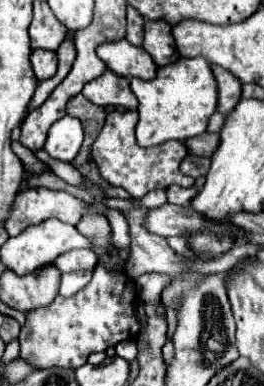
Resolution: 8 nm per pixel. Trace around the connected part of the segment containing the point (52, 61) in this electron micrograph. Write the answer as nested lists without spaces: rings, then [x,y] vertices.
[[[36,49],[30,55],[30,63],[34,69],[34,75],[38,81],[42,79],[50,79],[56,73],[58,67],[58,57],[54,51],[46,51],[46,49]]]

